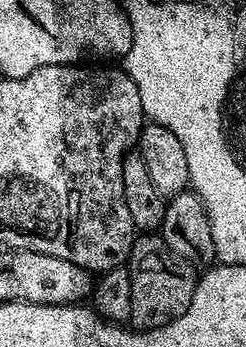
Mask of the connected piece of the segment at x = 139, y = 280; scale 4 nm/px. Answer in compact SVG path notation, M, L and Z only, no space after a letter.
M161 235L135 236L128 268L132 279L132 315L129 324L135 330L164 327L188 311L194 288L198 286L199 274L195 266L175 257Z

